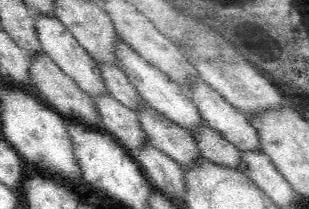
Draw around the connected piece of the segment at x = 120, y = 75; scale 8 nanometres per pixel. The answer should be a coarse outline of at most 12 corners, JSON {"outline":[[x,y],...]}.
{"outline":[[97,61],[104,85],[123,106],[148,106],[117,65]]}

